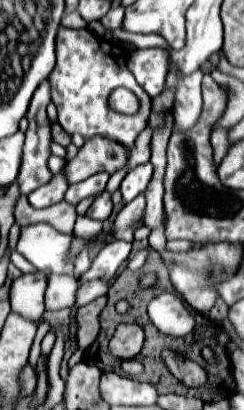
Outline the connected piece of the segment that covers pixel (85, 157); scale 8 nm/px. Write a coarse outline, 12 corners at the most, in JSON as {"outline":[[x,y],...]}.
{"outline":[[91,137],[67,163],[69,183],[125,167],[129,149]]}

